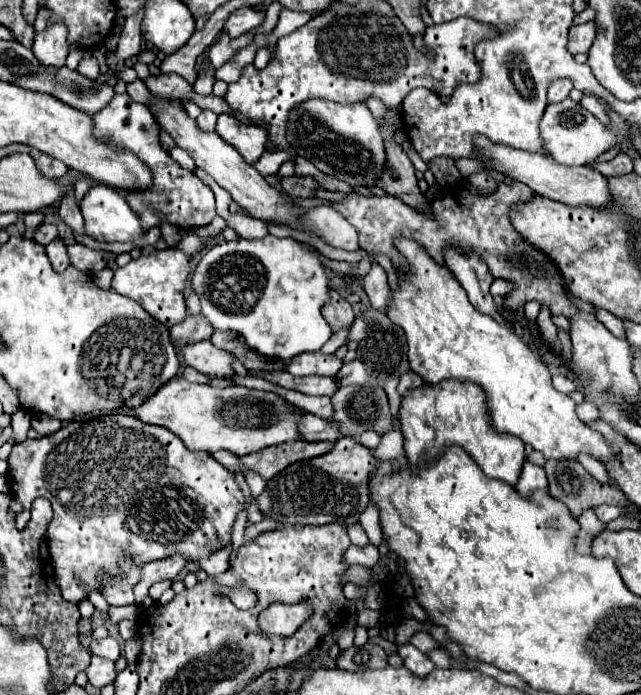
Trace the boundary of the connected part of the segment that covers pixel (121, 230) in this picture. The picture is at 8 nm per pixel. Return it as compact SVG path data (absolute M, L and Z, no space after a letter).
M97 184L97 186L89 188L85 198L81 200L81 214L83 214L83 220L85 220L87 236L95 238L97 242L107 242L107 244L135 242L145 232L137 214L127 206L127 200L117 190L105 186L105 184Z

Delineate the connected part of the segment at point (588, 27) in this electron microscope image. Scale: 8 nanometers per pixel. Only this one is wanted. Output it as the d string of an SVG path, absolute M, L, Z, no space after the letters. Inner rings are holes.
M591 20L591 22L585 22L585 24L579 24L579 26L571 26L569 30L569 52L571 54L579 54L579 52L587 52L593 44L597 36L597 24Z

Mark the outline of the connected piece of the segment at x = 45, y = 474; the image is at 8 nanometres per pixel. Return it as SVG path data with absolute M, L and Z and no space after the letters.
M127 414L67 422L51 436L15 444L7 462L11 492L23 504L23 510L17 514L17 530L23 530L25 522L29 522L31 502L35 498L43 496L53 506L47 546L61 594L73 604L85 600L87 592L101 590L101 578L105 574L121 578L121 560L145 564L181 554L189 562L199 564L201 558L231 544L233 524L245 510L245 496L233 472L213 460L211 454L189 452L171 430L143 424L139 418Z

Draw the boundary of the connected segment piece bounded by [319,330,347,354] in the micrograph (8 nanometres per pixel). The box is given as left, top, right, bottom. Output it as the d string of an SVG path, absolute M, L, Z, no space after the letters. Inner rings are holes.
M339 330L339 332L333 332L333 336L327 340L327 344L319 350L323 354L333 354L343 342L345 342L345 336L347 336L347 330Z

